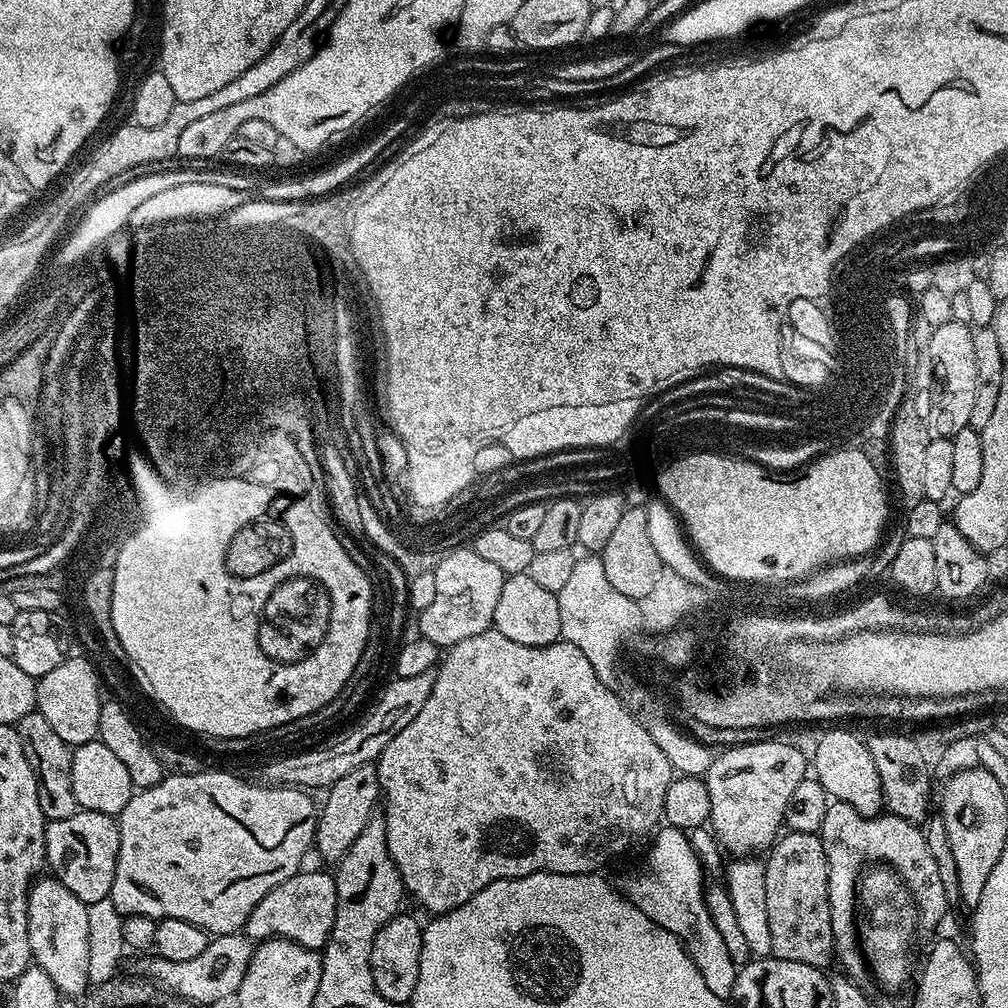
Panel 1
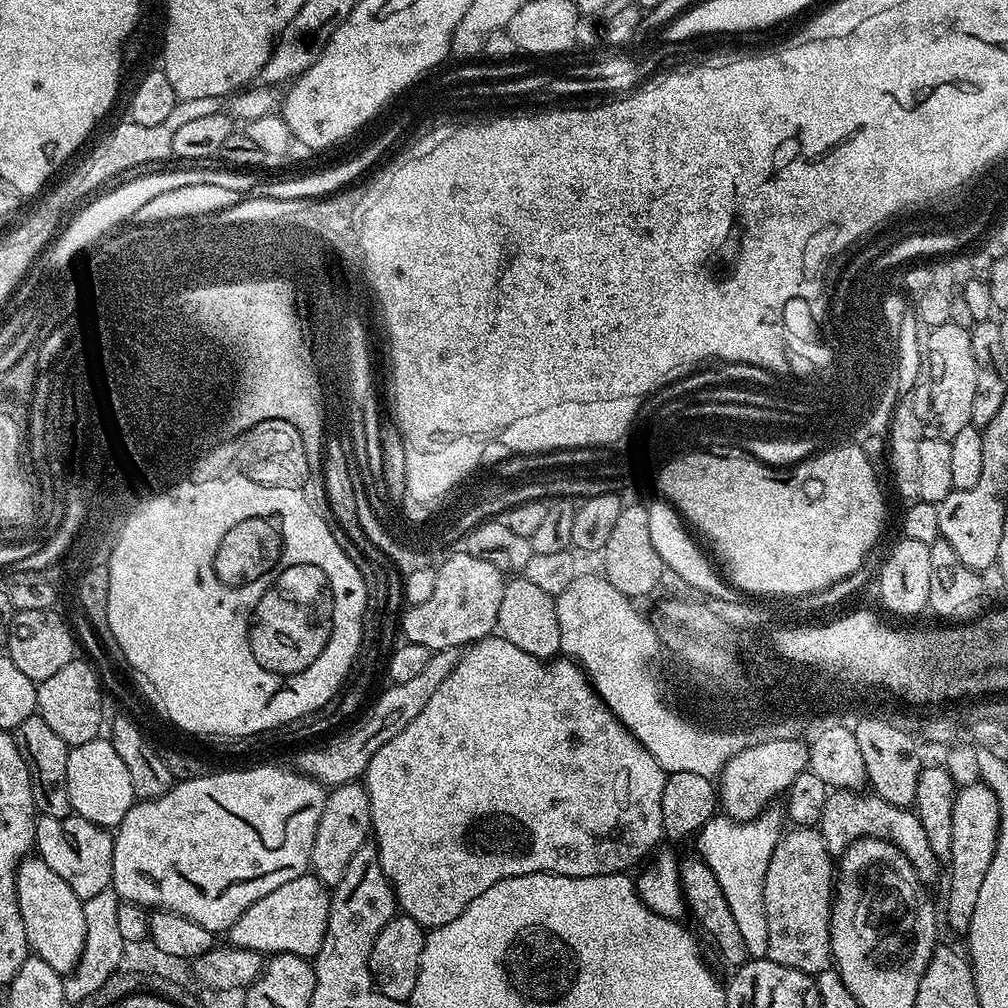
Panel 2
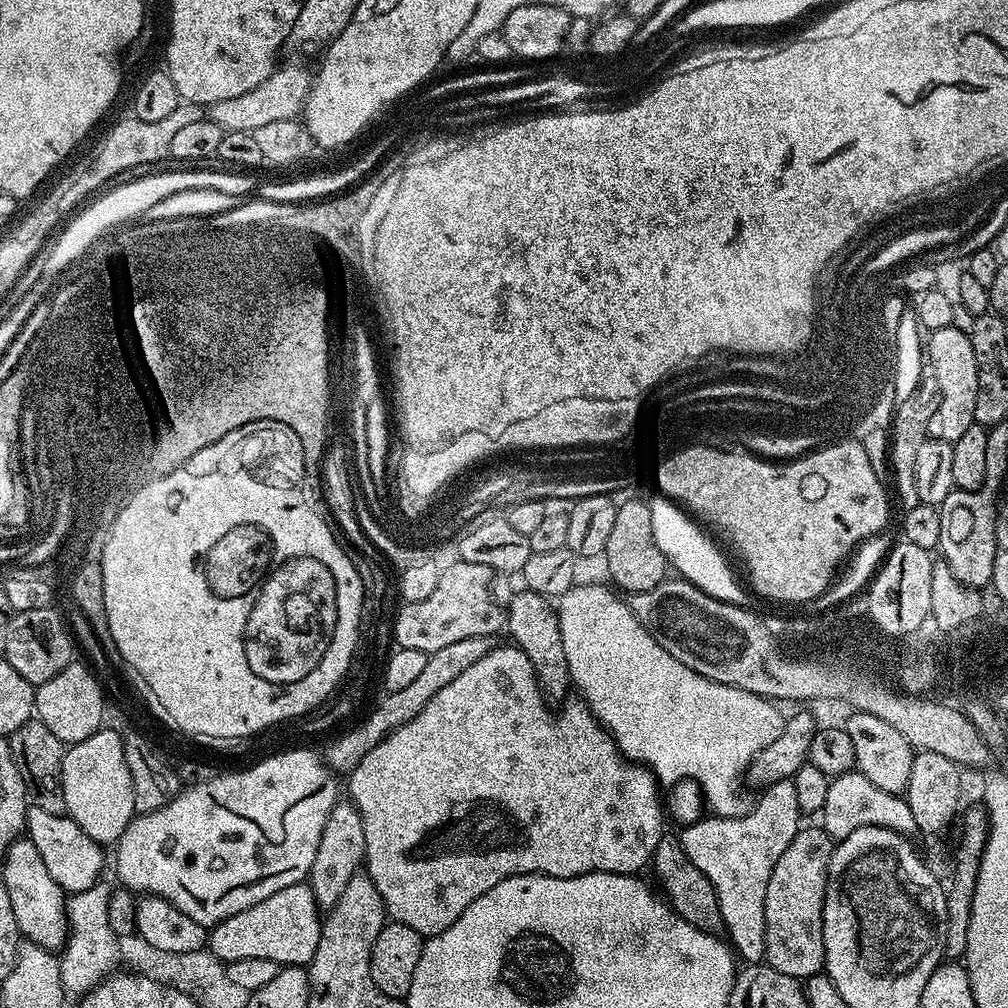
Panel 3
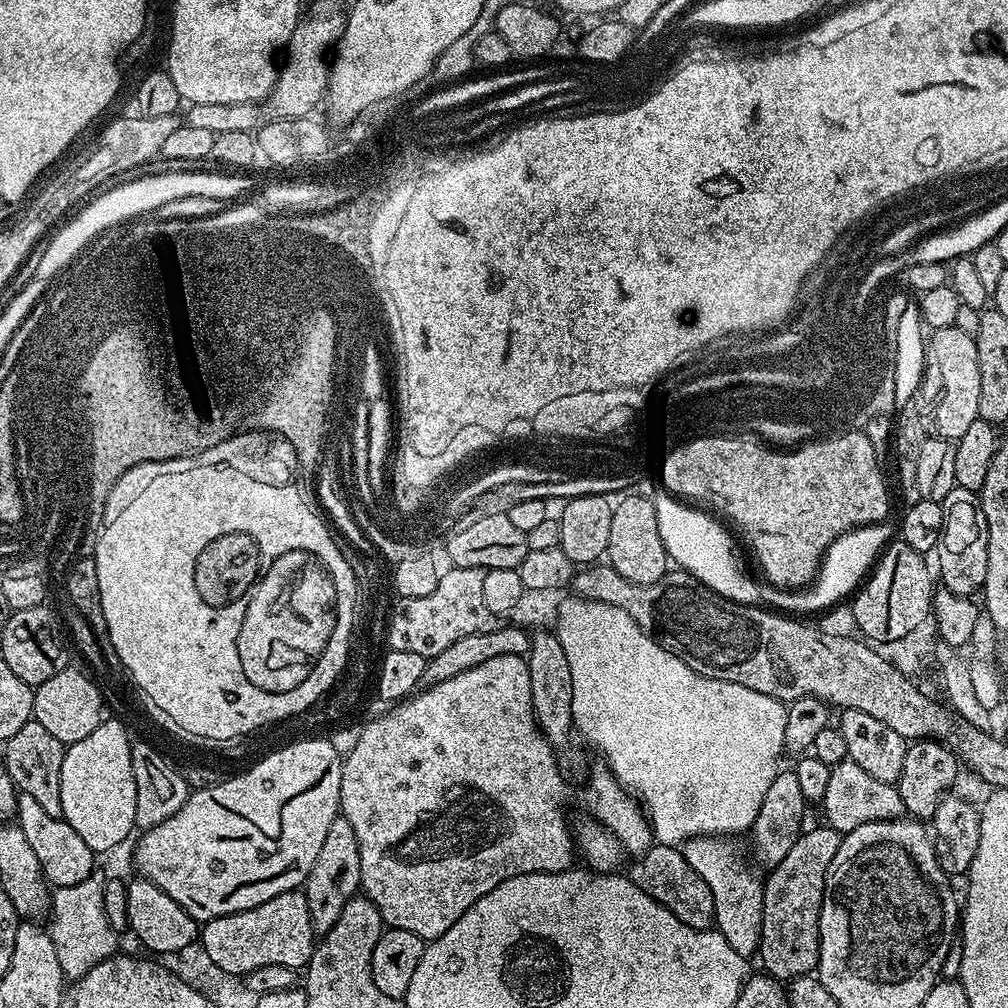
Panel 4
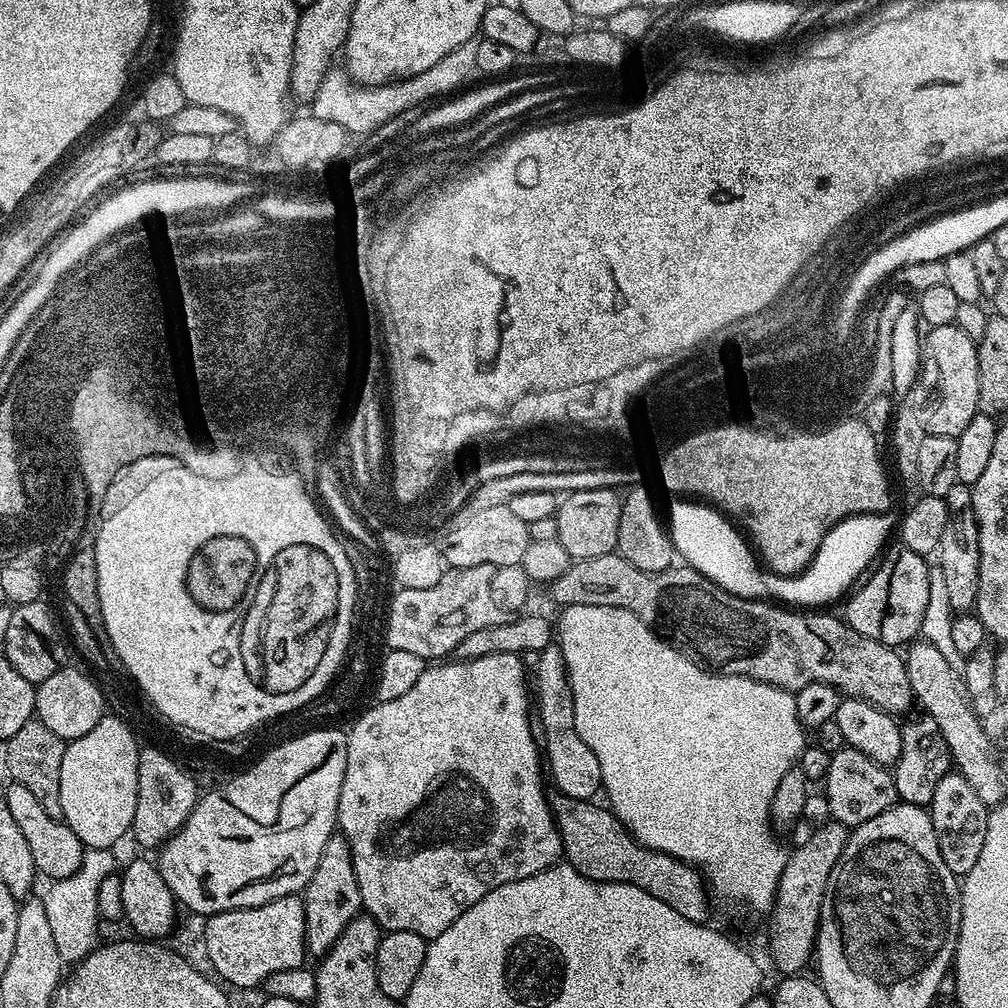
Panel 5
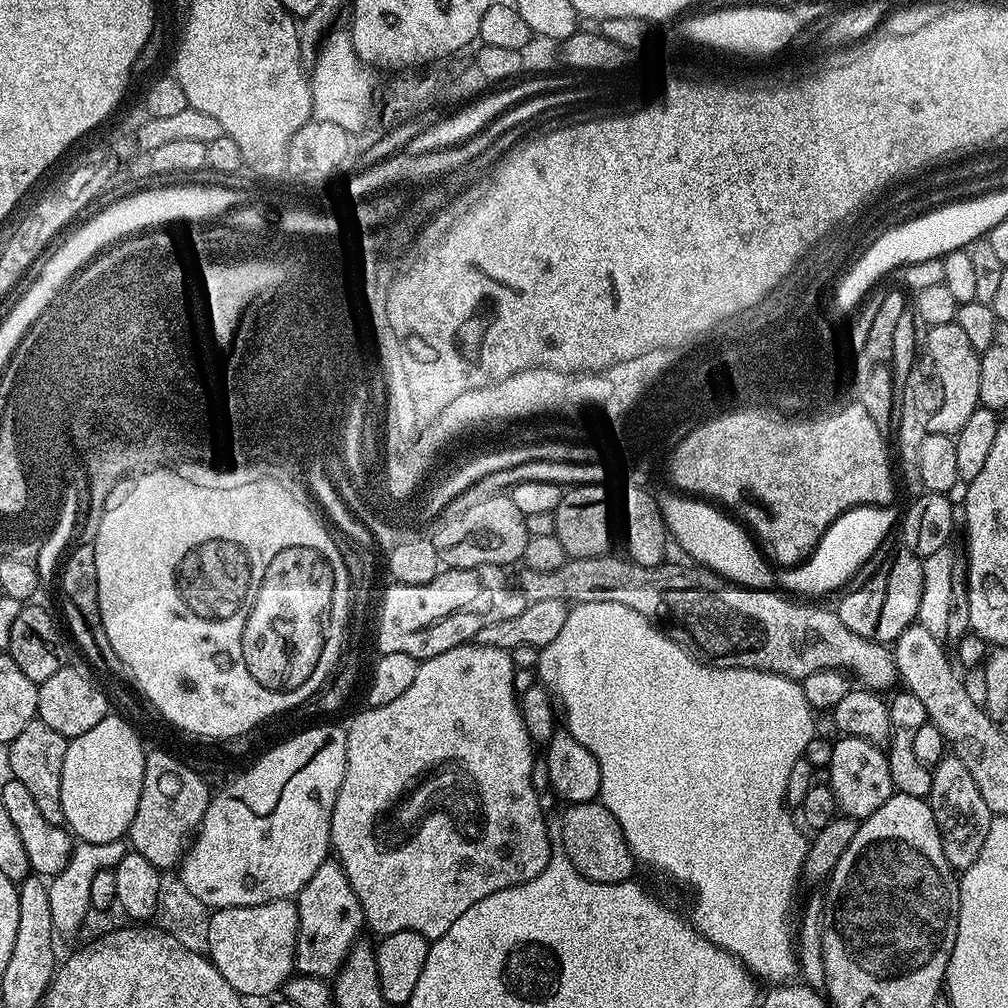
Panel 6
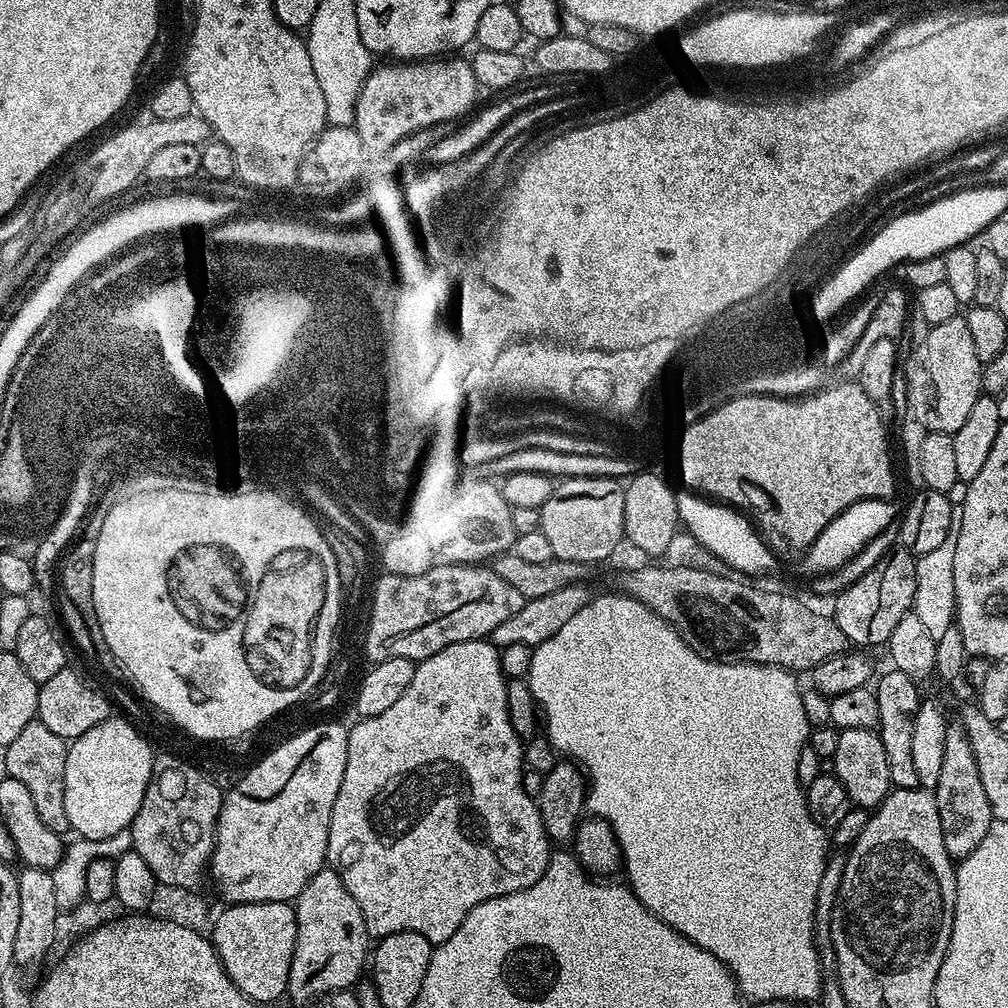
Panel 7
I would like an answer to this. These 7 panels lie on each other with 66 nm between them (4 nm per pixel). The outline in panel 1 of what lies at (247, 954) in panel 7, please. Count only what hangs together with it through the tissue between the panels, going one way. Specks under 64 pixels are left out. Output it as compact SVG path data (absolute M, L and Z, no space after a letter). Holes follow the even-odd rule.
M331 871L295 872L286 882L274 886L258 906L250 914L244 924L243 931L253 942L261 940L289 940L298 942L298 946L323 949L330 938L330 930L334 930L334 914L338 906L338 890L336 877Z

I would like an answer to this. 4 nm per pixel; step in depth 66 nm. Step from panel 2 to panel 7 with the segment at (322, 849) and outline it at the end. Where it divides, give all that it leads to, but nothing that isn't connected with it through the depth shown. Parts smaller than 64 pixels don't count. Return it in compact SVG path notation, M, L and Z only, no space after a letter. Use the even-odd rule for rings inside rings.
M321 868L298 893L294 907L296 941L290 962L287 999L311 1005L331 992L351 989L363 972L365 975L370 960L370 937L366 922L362 922L362 910L358 910L358 902L354 902L350 890L342 886L342 878L338 878L333 868Z

